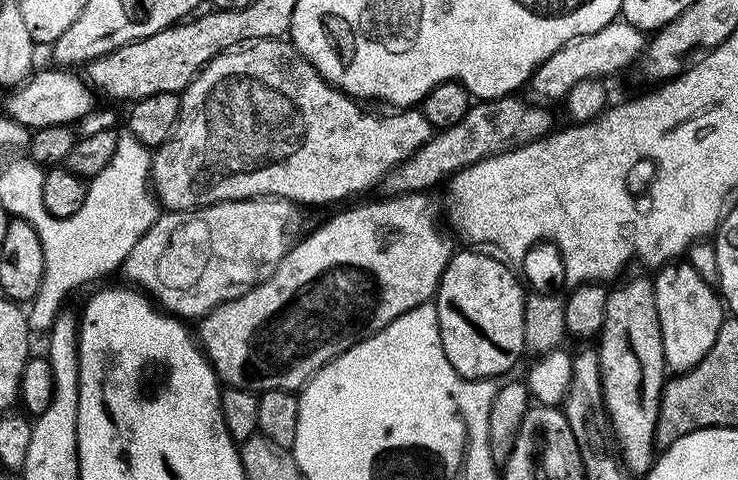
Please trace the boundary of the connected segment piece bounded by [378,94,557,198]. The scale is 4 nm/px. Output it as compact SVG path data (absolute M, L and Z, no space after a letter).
M513 94L473 103L462 122L439 129L410 158L390 169L387 176L380 181L379 191L384 191L381 193L388 198L408 196L411 192L427 193L432 190L428 188L435 184L443 185L462 169L477 164L479 160L485 160L487 156L497 156L541 140L557 127L556 116L548 109L551 107L528 100L523 100L520 94Z

